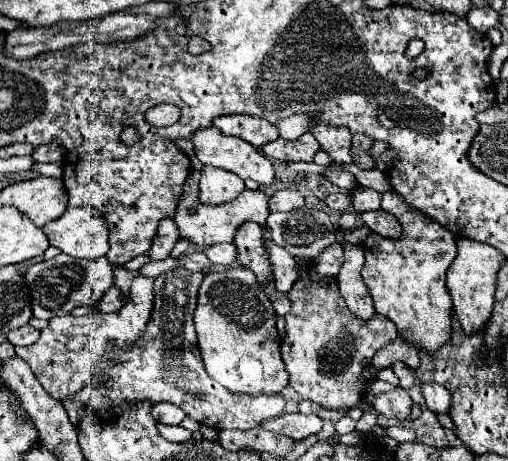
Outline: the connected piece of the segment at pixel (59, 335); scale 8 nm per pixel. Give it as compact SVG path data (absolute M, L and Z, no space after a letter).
M115 266L115 286L119 286L121 292L131 292L127 304L121 310L113 314L91 312L87 316L69 314L61 318L51 318L47 328L41 330L41 338L35 344L17 346L17 356L31 366L39 384L51 398L61 400L63 396L79 392L95 378L107 378L113 354L129 352L137 346L137 340L141 338L145 326L151 320L153 280L141 278L137 272L129 272Z

